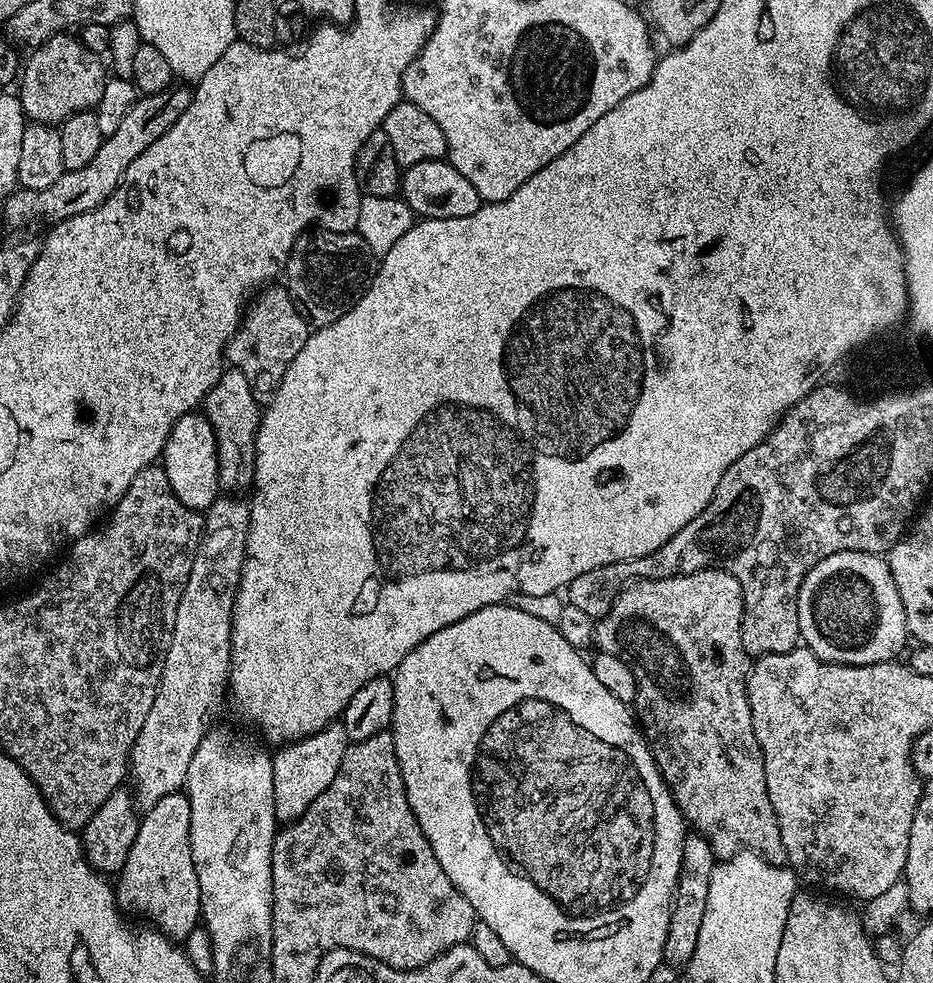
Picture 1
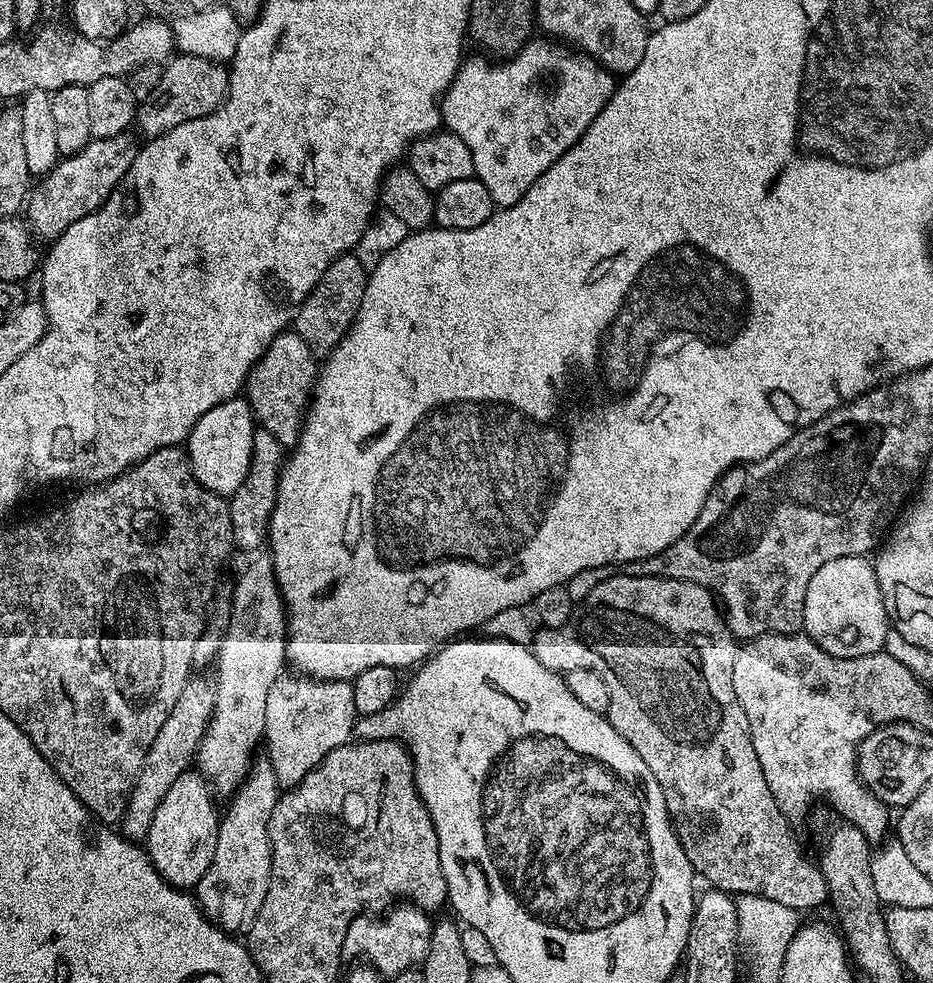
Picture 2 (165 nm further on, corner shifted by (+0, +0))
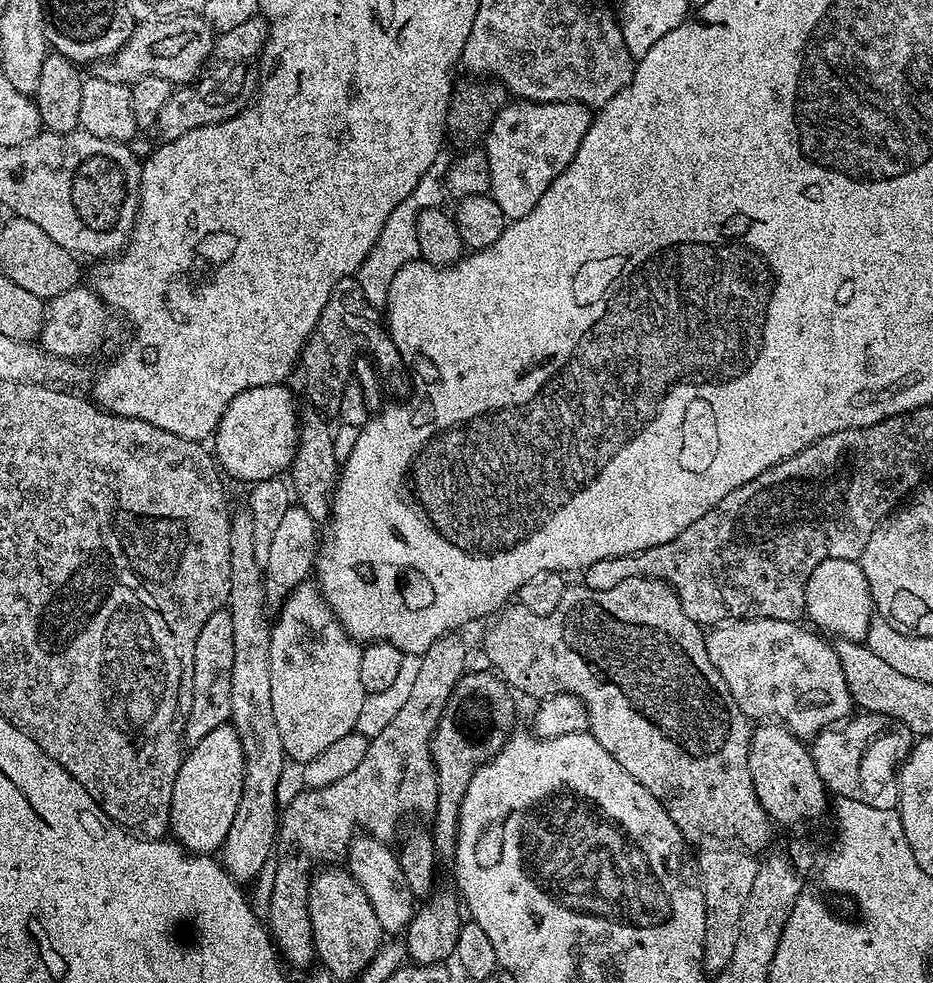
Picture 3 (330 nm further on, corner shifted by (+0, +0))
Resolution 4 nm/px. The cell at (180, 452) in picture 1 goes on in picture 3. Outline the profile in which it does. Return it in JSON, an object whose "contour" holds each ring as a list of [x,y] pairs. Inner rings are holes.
{"contour":[[[284,384],[242,390],[242,394],[226,406],[226,414],[222,414],[214,433],[215,440],[217,465],[229,477],[232,475],[236,480],[255,482],[274,480],[287,473],[292,467],[296,443],[300,441],[300,418],[291,390]]]}

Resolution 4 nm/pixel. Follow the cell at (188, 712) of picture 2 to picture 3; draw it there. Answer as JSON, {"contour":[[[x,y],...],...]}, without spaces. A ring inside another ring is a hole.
{"contour":[[[223,607],[210,614],[209,620],[198,633],[198,642],[194,642],[194,690],[190,714],[184,727],[189,745],[202,742],[202,738],[206,738],[210,730],[218,730],[218,726],[231,721],[230,670],[234,670],[234,621],[230,618],[227,607]]]}

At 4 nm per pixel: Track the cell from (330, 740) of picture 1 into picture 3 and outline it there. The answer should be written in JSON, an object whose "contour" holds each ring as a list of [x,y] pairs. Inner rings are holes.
{"contour":[[[315,583],[299,584],[279,605],[277,616],[271,625],[270,638],[270,702],[274,705],[274,722],[278,722],[278,734],[282,734],[282,746],[289,761],[303,762],[318,758],[326,746],[346,738],[357,731],[358,714],[366,695],[362,677],[358,675],[362,658],[361,645],[349,636],[324,600]]]}

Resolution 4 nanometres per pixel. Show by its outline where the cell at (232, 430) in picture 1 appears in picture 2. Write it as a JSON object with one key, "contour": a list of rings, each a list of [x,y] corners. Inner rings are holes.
{"contour":[[[257,427],[255,434],[252,435],[252,457],[248,467],[248,477],[244,479],[242,486],[238,486],[238,490],[234,490],[234,494],[228,500],[232,542],[237,549],[245,548],[248,554],[252,554],[265,547],[270,514],[278,498],[280,470],[285,458],[285,449],[274,438],[274,434]]]}

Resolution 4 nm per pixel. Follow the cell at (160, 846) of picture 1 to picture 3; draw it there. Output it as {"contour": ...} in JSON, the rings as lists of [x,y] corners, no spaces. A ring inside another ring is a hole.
{"contour":[[[231,723],[223,724],[218,730],[210,730],[202,742],[191,745],[180,761],[168,815],[171,839],[189,854],[212,854],[215,848],[216,851],[223,849],[243,785],[242,742]]]}

